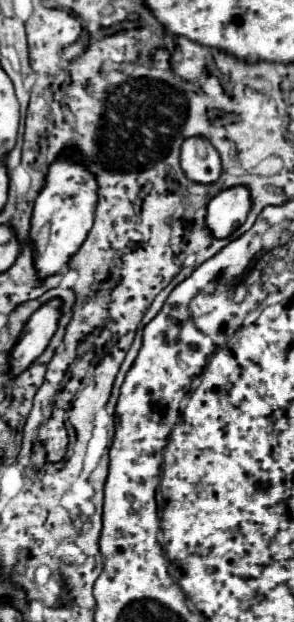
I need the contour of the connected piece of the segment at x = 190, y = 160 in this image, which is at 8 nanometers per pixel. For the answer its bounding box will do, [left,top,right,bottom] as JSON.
[181,136,221,184]

